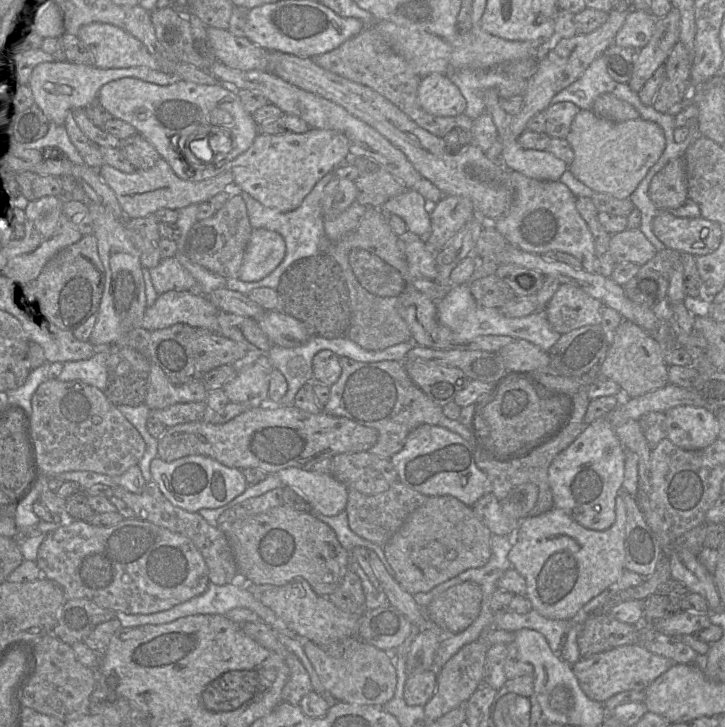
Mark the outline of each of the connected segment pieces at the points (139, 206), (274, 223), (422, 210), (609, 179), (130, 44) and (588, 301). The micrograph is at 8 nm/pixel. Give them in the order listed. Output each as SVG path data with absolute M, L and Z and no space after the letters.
M163 158L145 170L132 173L121 172L109 165L98 169L101 179L114 191L127 219L144 218L161 209L180 210L191 204L200 204L222 192L234 190L233 174L230 170L203 181L189 181L179 178Z
M334 173L323 176L314 186L312 191L304 198L301 205L289 212L269 208L254 199L248 193L241 193L247 208L248 218L253 229L267 229L279 233L286 243L286 255L280 265L267 277L260 281L244 282L238 279L227 279L225 288L242 294L248 294L254 289L268 287L277 289L283 273L296 261L303 258L316 256L322 253L322 239L325 235L323 214L322 214L322 194L326 185L334 178Z
M406 189L387 200L380 208L402 218L409 235L428 235L431 230L431 205L417 190Z
M586 109L574 117L566 141L574 152L574 160L568 165L573 176L594 192L616 199L629 199L666 146L664 132L655 122L640 118L614 122Z
M91 23L81 27L77 36L90 49L94 65L100 69L147 67L162 71L143 43L120 27Z
M561 284L544 310L551 327L562 335L577 328L600 324L603 306L583 290Z

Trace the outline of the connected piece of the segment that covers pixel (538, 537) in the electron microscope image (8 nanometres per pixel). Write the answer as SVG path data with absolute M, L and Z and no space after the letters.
M619 494L616 497L615 513L613 525L600 531L581 526L565 511L555 507L518 523L508 559L512 567L525 578L526 597L540 615L553 620L571 620L586 603L622 577L625 571L626 506Z

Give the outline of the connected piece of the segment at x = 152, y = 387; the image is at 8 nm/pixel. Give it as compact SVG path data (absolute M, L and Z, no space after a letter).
M150 365L148 372L148 390L144 404L150 410L160 410L177 403L205 402L208 391L201 380L184 385L173 385L162 369Z

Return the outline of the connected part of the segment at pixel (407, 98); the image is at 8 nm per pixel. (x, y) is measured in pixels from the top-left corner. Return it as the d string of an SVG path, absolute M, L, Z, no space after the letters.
M365 27L336 49L313 59L319 67L358 84L367 86L397 106L411 120L433 135L442 138L454 128L471 130L473 120L461 114L454 117L434 116L422 109L417 89L423 77L417 75L407 61L377 32Z

